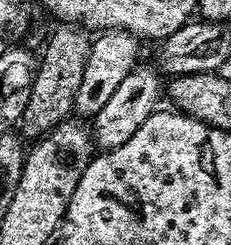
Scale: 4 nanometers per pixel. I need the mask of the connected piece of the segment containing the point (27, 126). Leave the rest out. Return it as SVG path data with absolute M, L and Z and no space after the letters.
M65 23L56 27L60 28L54 29L52 37L45 42L44 53L39 53L29 102L26 104L24 117L18 124L19 131L32 142L39 140L51 128L58 127L62 121L73 115L75 94L81 85L92 46L93 37L89 29L78 24Z

